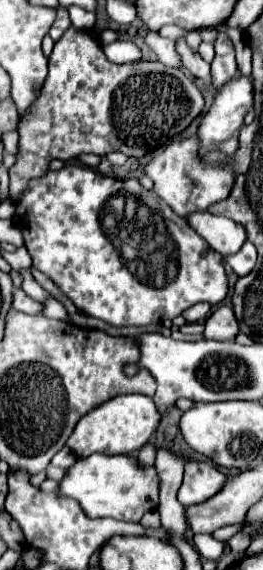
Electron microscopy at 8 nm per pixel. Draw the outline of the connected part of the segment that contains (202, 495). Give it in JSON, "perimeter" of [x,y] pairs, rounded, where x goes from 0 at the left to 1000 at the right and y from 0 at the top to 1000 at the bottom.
{"perimeter":[[[719,809],[703,816],[703,837],[673,865],[673,879],[696,889],[772,882],[795,872],[810,872],[856,851],[856,844],[863,837],[833,830],[833,823],[817,823],[810,816],[764,809]]]}

